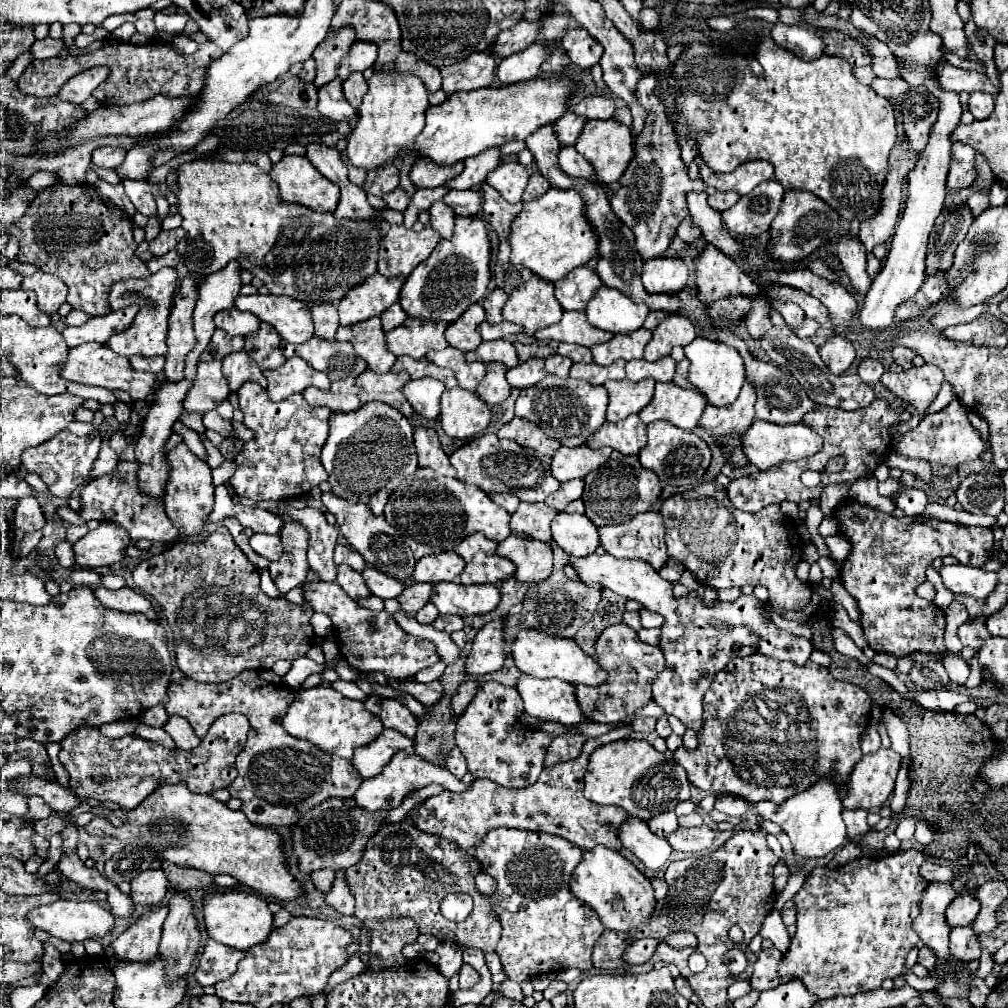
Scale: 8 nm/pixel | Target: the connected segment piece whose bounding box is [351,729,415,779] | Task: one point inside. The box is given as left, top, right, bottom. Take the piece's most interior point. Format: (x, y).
(369, 760)

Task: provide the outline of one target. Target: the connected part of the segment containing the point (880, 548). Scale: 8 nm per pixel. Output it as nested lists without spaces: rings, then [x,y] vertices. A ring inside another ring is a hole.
[[[845,499],[835,513],[841,521],[839,531],[849,537],[853,545],[845,567],[839,571],[841,581],[847,593],[857,601],[869,647],[875,653],[891,653],[895,657],[907,657],[919,651],[945,659],[949,653],[943,641],[945,613],[935,603],[919,599],[915,587],[925,581],[925,569],[937,557],[953,555],[963,565],[983,565],[995,549],[993,531],[937,521],[924,515],[895,519],[849,499]]]

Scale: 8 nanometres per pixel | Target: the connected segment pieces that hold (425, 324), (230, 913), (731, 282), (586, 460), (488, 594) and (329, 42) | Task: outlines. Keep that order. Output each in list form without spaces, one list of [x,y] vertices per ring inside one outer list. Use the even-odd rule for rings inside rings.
[[[407,317],[403,325],[387,333],[387,345],[393,355],[409,355],[421,359],[431,349],[443,349],[449,343],[445,341],[445,321],[415,319]]]
[[[247,891],[213,893],[205,897],[203,915],[209,937],[239,951],[249,951],[251,947],[265,943],[269,933],[273,931],[273,913],[257,893],[247,893]]]
[[[705,245],[705,249],[695,257],[695,283],[701,303],[735,295],[755,297],[755,293],[759,293],[759,287],[749,281],[749,275],[713,245]]]
[[[587,445],[559,447],[557,453],[553,455],[553,463],[551,463],[553,477],[563,483],[571,481],[571,479],[583,479],[589,471],[603,465],[609,459],[611,451],[613,451],[611,447],[589,449]]]
[[[439,581],[433,583],[431,601],[439,613],[465,617],[493,611],[501,601],[501,593],[499,587],[491,583],[461,585],[455,581]]]
[[[349,25],[341,27],[339,31],[327,33],[327,37],[323,39],[323,45],[319,45],[313,53],[313,59],[317,63],[317,75],[313,85],[317,89],[337,77],[337,67],[341,59],[349,53],[353,41],[355,41],[355,29],[351,29]]]

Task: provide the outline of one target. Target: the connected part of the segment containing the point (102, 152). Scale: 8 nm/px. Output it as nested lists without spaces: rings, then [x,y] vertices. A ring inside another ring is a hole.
[[[101,147],[101,149],[95,149],[93,153],[93,163],[97,167],[111,169],[111,171],[115,171],[123,163],[123,159],[125,159],[125,151],[115,147]]]

